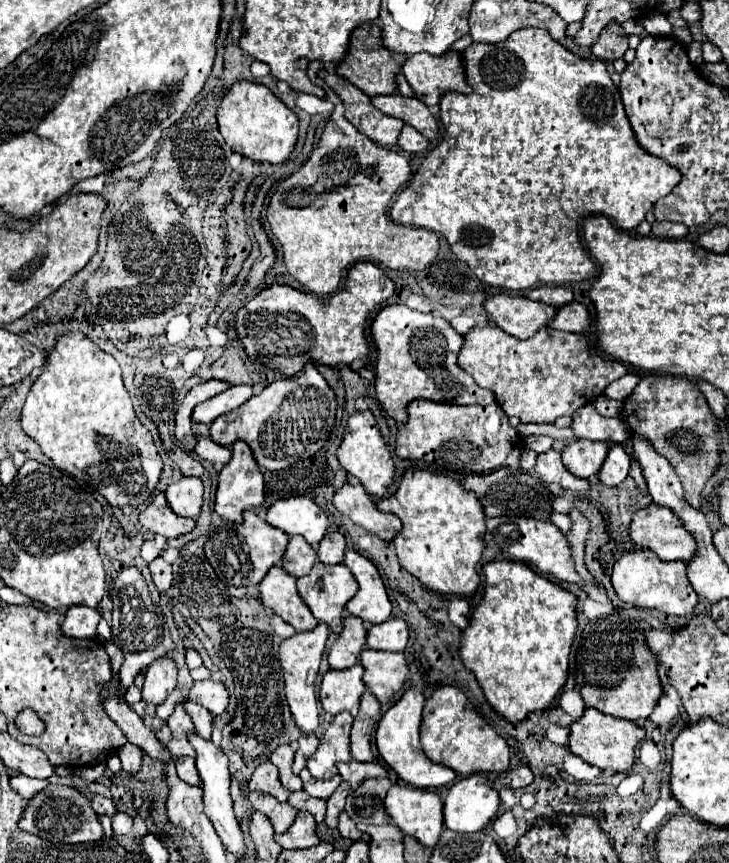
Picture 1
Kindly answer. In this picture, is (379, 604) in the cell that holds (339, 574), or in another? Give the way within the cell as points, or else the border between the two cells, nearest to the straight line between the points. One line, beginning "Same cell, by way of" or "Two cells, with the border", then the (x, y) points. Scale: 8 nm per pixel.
Two cells, with the border (343, 563), (351, 570), (351, 574), (355, 577), (358, 584), (357, 593), (350, 597), (345, 606), (345, 614)

